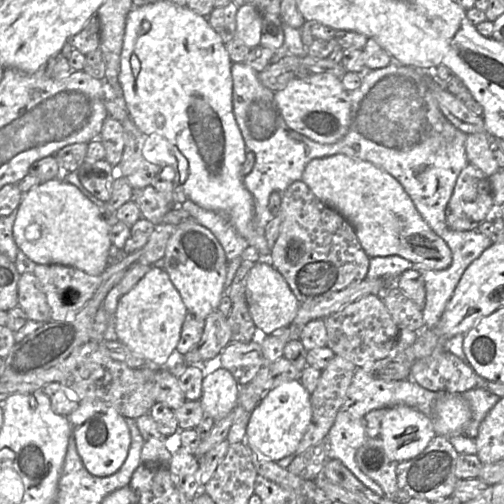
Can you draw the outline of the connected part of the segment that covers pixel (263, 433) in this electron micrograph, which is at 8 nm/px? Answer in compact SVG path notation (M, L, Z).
M299 380L282 382L267 391L251 413L245 443L266 459L277 462L295 454L311 419L311 394Z

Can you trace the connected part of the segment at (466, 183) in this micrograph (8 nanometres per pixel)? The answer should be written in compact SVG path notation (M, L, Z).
M468 163L458 175L446 207L447 226L455 231L476 229L483 220L492 219L496 209L488 177Z

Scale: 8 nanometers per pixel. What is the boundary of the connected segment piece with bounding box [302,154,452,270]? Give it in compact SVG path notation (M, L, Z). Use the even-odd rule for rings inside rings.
M335 154L311 160L302 173L302 181L320 201L335 209L352 225L370 258L398 255L415 266L430 270L444 270L450 266L452 253L446 242L424 221L402 185L383 169L367 161Z

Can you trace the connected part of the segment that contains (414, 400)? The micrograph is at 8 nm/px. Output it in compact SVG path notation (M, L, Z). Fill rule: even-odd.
M395 347L386 358L357 368L353 381L346 392L345 401L339 409L334 424L326 438L328 441L327 460L337 459L341 461L364 486L381 497L384 497L383 489L362 472L356 461L357 450L369 439L365 432L364 416L372 410L387 409L396 405L406 405L432 418L435 401L441 394L446 393L424 389L412 379L385 381L378 378L377 372L385 368L397 356L394 353Z

